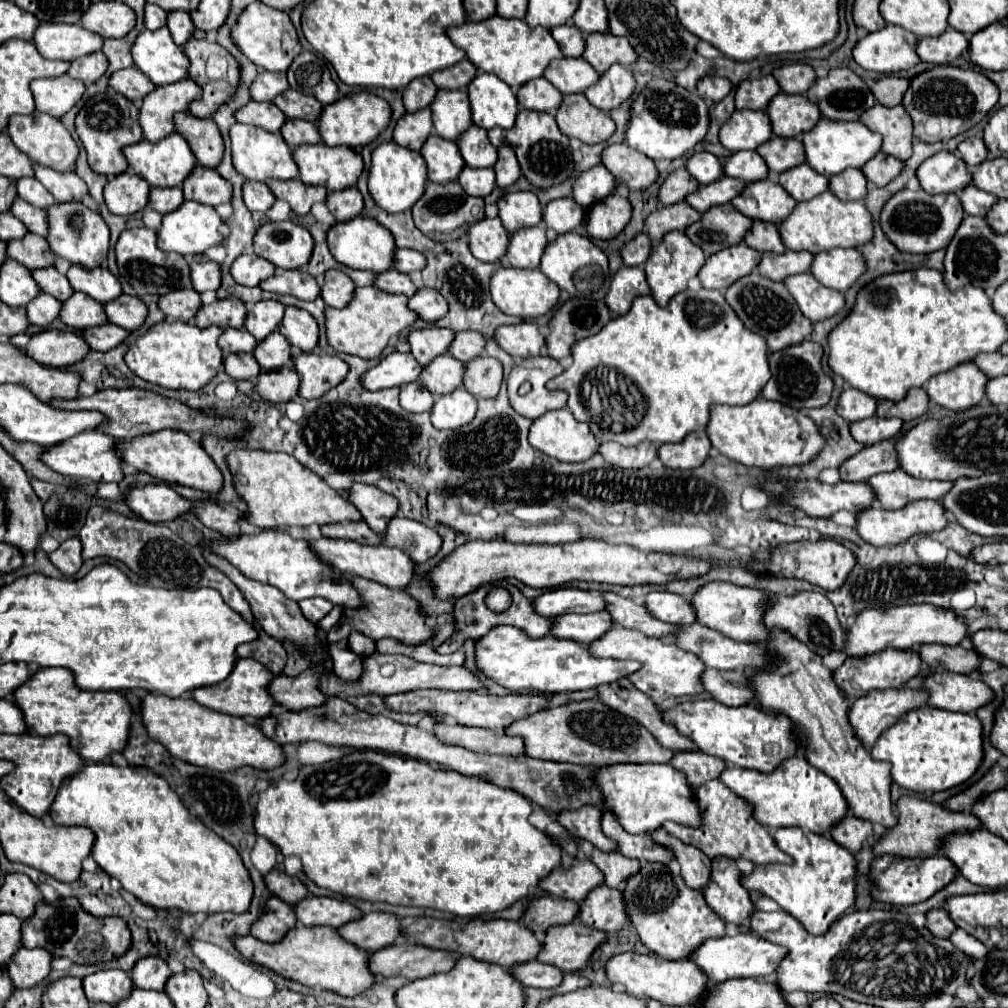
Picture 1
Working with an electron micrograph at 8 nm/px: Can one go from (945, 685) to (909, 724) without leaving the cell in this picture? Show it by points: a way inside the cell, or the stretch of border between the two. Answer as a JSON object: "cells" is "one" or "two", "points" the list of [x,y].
{"cells":"two","points":[[928,706],[935,707],[936,709],[945,709],[946,711],[951,712],[976,714]]}

